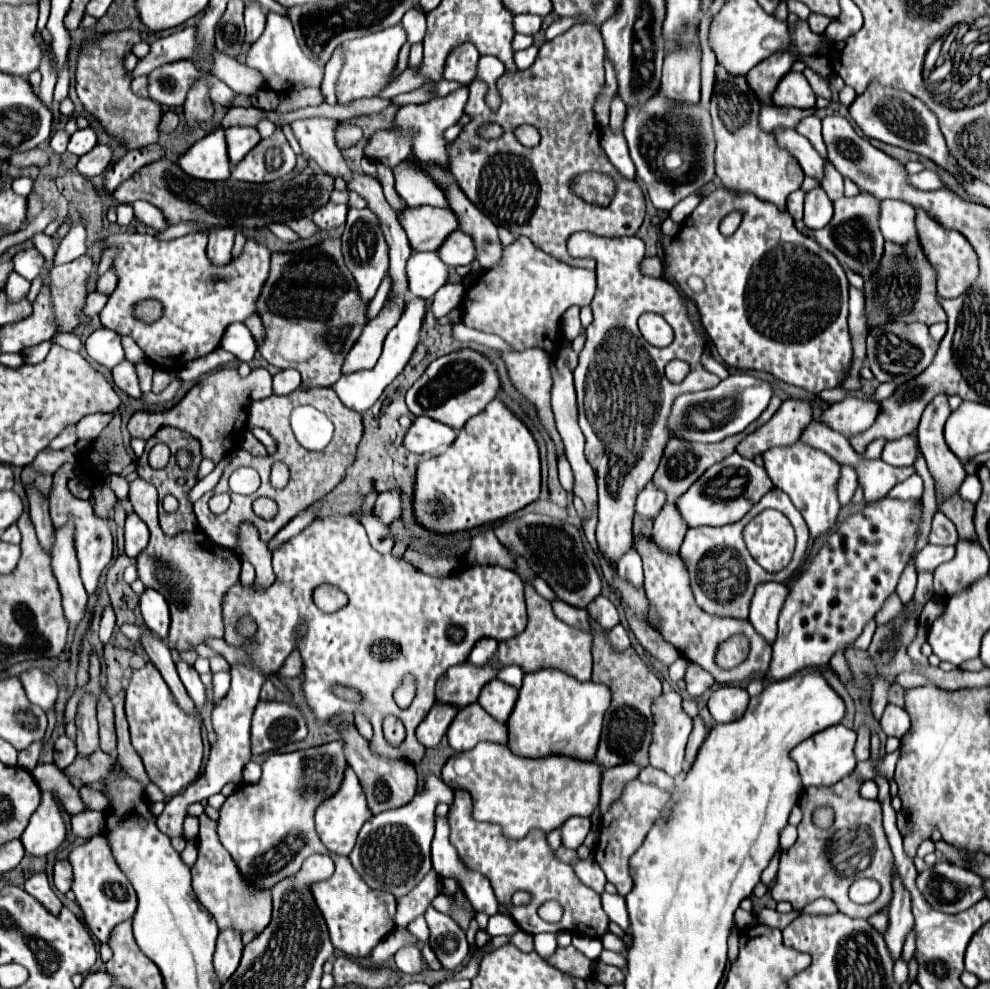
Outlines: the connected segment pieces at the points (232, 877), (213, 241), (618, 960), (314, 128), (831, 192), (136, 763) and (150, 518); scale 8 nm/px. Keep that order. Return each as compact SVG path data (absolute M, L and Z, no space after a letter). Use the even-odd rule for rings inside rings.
M202 813L200 817L198 859L192 867L192 887L202 907L216 919L220 929L232 927L232 929L240 929L242 933L254 929L256 933L260 933L270 923L270 915L272 915L270 891L258 891L244 881L230 853L218 841L216 821L212 821L206 813Z
M222 227L222 229L210 229L210 241L208 241L208 259L212 265L228 265L232 261L232 245L234 245L234 229Z
M602 951L602 955L600 955L600 961L604 961L604 963L608 963L608 965L614 965L614 967L618 967L618 969L626 969L626 957L624 955L620 955L620 953L614 953L614 951Z
M312 117L304 121L294 121L292 131L306 157L316 161L320 169L330 177L342 177L346 183L350 183L352 171L346 165L340 149L336 149L334 125L334 119Z
M828 161L828 165L824 165L824 181L822 181L820 185L822 185L822 189L826 191L826 195L828 195L832 201L836 201L840 195L844 195L842 175L836 173L836 169L830 165L830 161Z
M120 701L116 705L116 735L118 735L118 759L124 765L124 769L128 771L128 775L132 775L134 779L138 779L140 783L148 785L148 775L144 771L144 765L138 757L138 753L134 751L130 737L128 737L128 723L126 723L126 715L124 715L124 701Z
M132 481L130 489L130 503L134 513L142 517L142 521L150 529L150 543L148 547L136 557L138 563L138 577L150 589L162 593L170 605L170 633L168 645L172 651L190 651L196 645L204 643L210 637L222 639L224 637L224 617L222 617L222 603L224 595L232 585L240 581L240 557L230 551L222 549L216 543L208 541L208 537L196 529L194 533L178 533L176 537L168 537L162 533L158 525L158 495L156 489L146 481Z

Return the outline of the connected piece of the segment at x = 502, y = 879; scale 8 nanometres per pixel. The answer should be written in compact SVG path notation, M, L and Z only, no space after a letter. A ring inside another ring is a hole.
M458 789L454 793L454 805L448 813L448 821L450 821L450 841L457 849L461 860L474 871L482 873L484 877L488 877L496 899L504 905L510 903L512 895L516 891L528 891L532 895L528 905L520 905L520 907L510 907L512 919L516 921L516 925L530 933L556 933L556 931L576 931L580 935L586 937L598 937L602 939L608 933L608 915L604 913L602 905L600 905L600 895L596 891L592 891L590 887L586 887L574 873L574 869L562 861L558 861L554 857L554 851L548 847L546 843L546 835L540 831L532 831L528 833L524 839L506 839L502 835L500 825L492 825L492 823L476 823L472 819L472 799L468 791ZM544 901L558 901L564 907L564 917L560 919L560 923L546 923L538 917L538 907Z

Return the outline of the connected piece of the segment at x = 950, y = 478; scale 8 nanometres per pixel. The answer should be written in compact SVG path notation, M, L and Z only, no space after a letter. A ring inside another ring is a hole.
M942 393L942 395L936 395L936 397L930 401L930 405L924 409L922 419L920 419L920 425L918 425L920 449L922 449L922 453L924 453L926 461L928 461L930 473L932 473L932 477L934 477L934 481L936 481L936 499L938 499L938 503L940 503L942 499L950 497L950 495L962 485L962 481L964 481L964 477L966 477L966 471L964 471L960 459L948 449L948 445L946 445L946 441L944 441L944 423L946 423L946 419L950 417L950 413L952 413L952 409L950 409L950 405L948 405L948 395L944 395L944 393Z

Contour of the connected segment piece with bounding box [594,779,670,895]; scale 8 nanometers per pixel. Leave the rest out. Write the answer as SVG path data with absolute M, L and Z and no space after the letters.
M632 779L632 781L628 781L628 785L624 785L620 799L614 801L608 807L608 811L602 815L602 829L600 829L600 839L594 847L594 861L604 871L606 879L610 883L614 883L614 887L618 889L620 895L626 895L632 889L632 877L628 873L628 861L630 861L632 853L636 853L636 849L642 845L646 833L650 831L650 827L658 819L660 809L668 799L670 797L664 789L660 789L656 785L642 783L638 779Z

